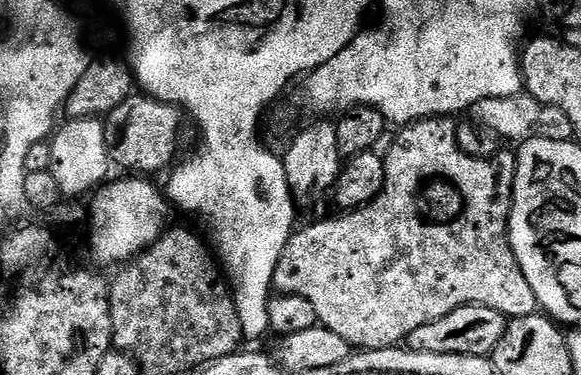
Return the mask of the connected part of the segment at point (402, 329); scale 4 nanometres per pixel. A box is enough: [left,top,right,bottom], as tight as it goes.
[273,117,539,351]

